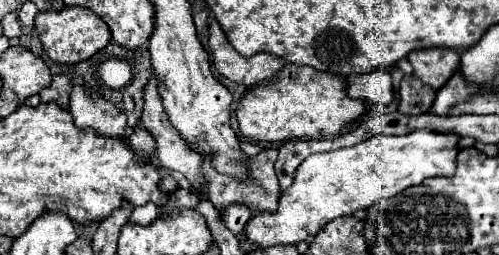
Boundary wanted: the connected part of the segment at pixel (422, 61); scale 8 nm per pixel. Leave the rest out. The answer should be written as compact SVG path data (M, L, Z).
M419 49L407 57L415 69L415 77L435 91L441 89L459 69L459 53L455 49Z

